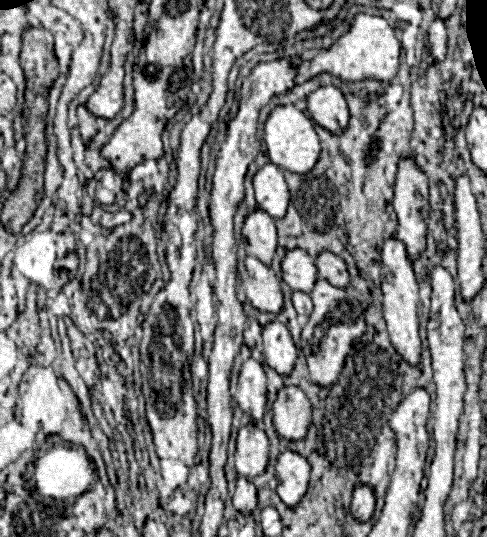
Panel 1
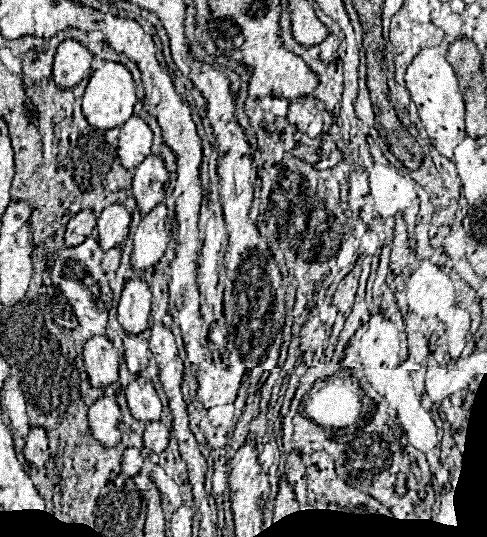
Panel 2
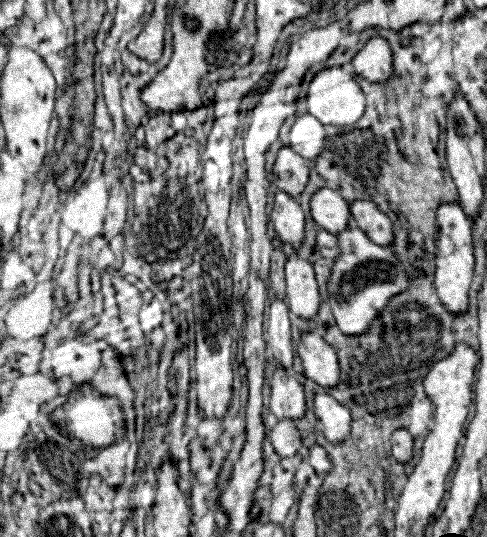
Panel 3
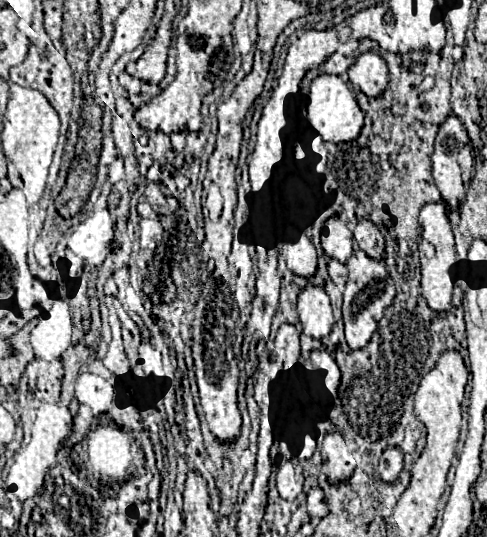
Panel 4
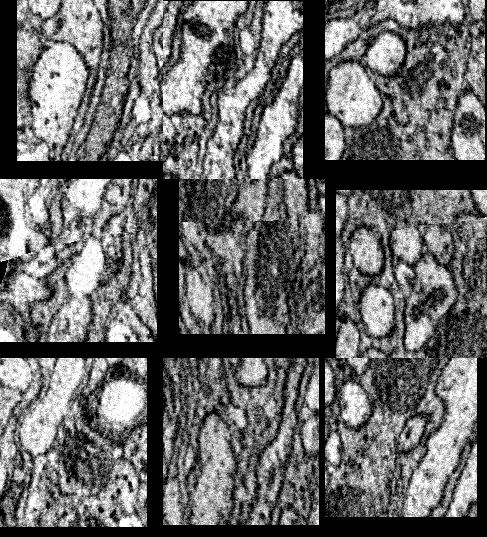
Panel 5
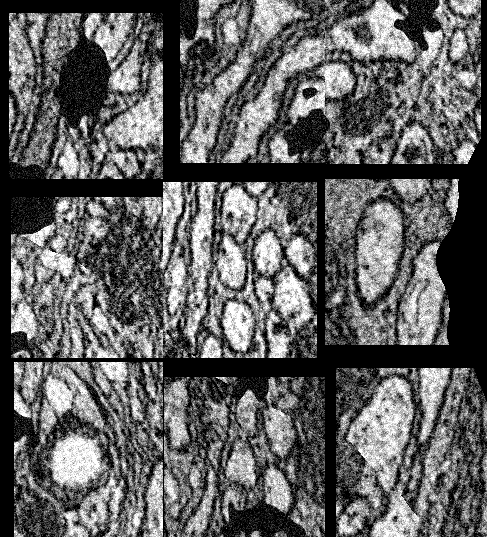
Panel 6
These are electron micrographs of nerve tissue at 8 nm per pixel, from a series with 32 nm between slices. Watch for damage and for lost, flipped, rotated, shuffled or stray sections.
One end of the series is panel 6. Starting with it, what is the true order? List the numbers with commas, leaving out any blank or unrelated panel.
6, 5, 4, 3, 2, 1

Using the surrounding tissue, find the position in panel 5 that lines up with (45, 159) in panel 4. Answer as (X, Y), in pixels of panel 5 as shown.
(72, 110)

